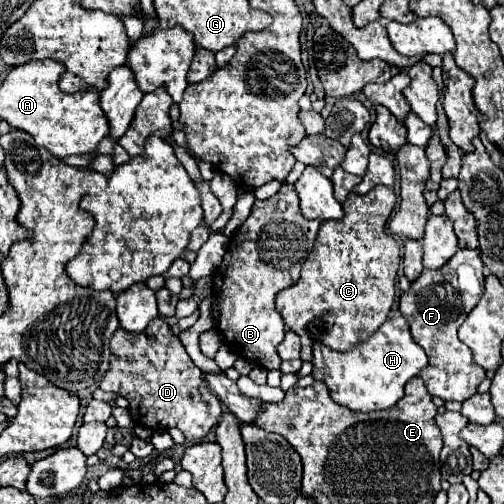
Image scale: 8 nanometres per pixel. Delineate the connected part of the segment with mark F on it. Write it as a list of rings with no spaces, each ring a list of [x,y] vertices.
[[[459,249],[441,269],[425,269],[421,273],[421,279],[411,283],[409,291],[401,295],[401,313],[411,325],[411,335],[413,339],[425,349],[429,363],[427,367],[419,373],[421,379],[425,381],[425,387],[431,395],[437,395],[445,401],[465,401],[471,395],[477,393],[477,385],[485,379],[485,371],[473,361],[471,351],[459,341],[457,329],[461,323],[467,319],[469,311],[479,303],[481,295],[485,291],[485,277],[483,277],[483,261],[477,249]]]

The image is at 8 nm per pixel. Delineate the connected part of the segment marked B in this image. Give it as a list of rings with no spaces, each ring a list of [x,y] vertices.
[[[285,183],[277,195],[265,201],[255,201],[247,221],[233,233],[229,249],[213,275],[213,297],[219,303],[219,331],[223,333],[225,345],[229,345],[239,357],[245,357],[265,369],[279,369],[281,359],[277,355],[277,345],[283,341],[285,323],[275,309],[275,295],[299,279],[301,265],[313,249],[319,225],[321,221],[305,219],[301,215],[295,187]]]

